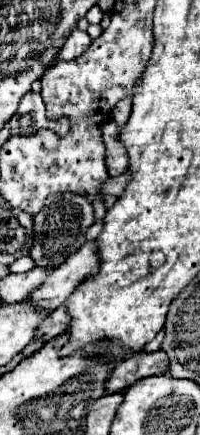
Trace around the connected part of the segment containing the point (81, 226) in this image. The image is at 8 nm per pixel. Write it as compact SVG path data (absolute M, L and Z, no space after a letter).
M58 193L46 199L42 211L34 217L34 247L30 251L30 257L36 261L38 267L54 269L62 265L82 243L86 243L86 231L94 223L94 207L92 203L74 193Z

